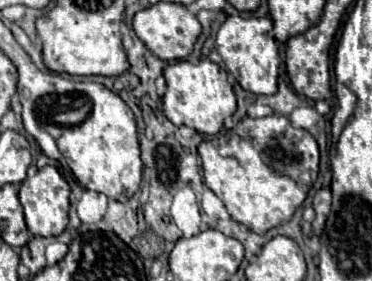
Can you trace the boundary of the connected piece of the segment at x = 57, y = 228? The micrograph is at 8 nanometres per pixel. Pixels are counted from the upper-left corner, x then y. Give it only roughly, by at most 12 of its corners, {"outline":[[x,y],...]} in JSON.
{"outline":[[54,166],[20,184],[26,226],[56,238],[68,224],[70,186]]}

